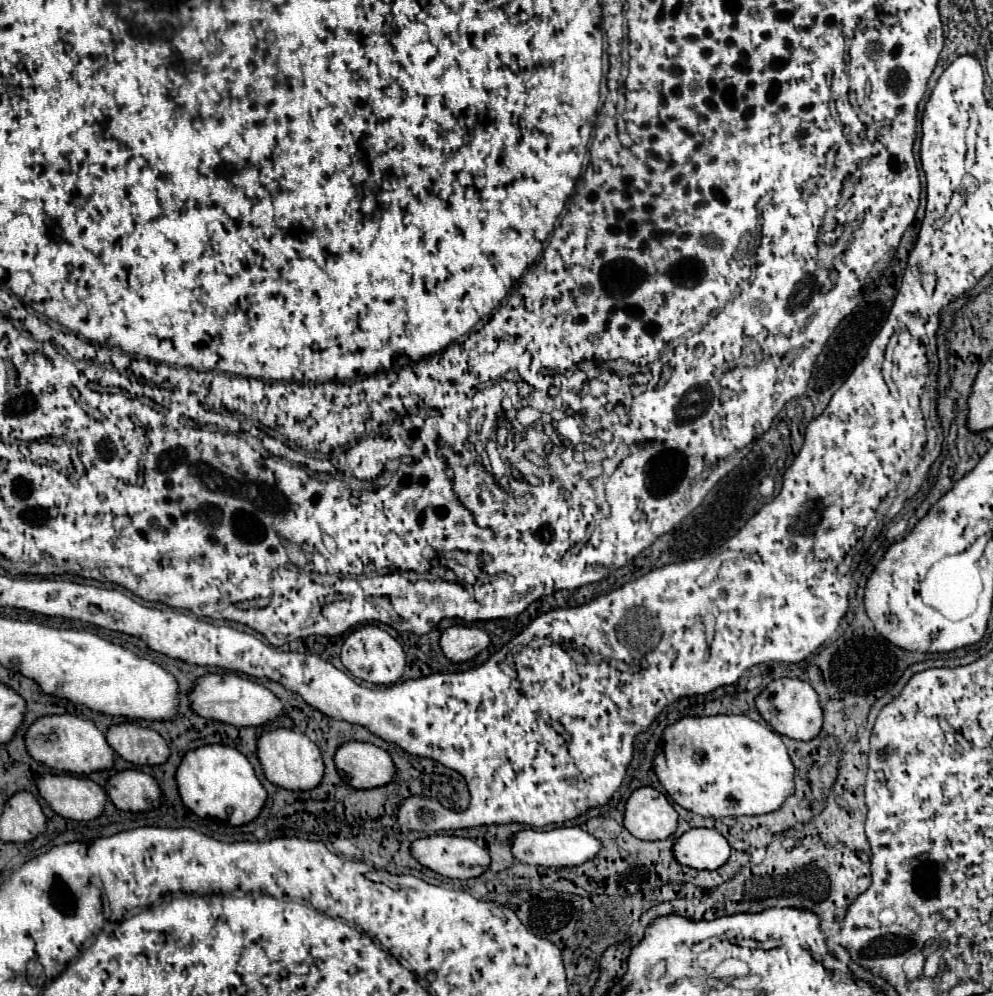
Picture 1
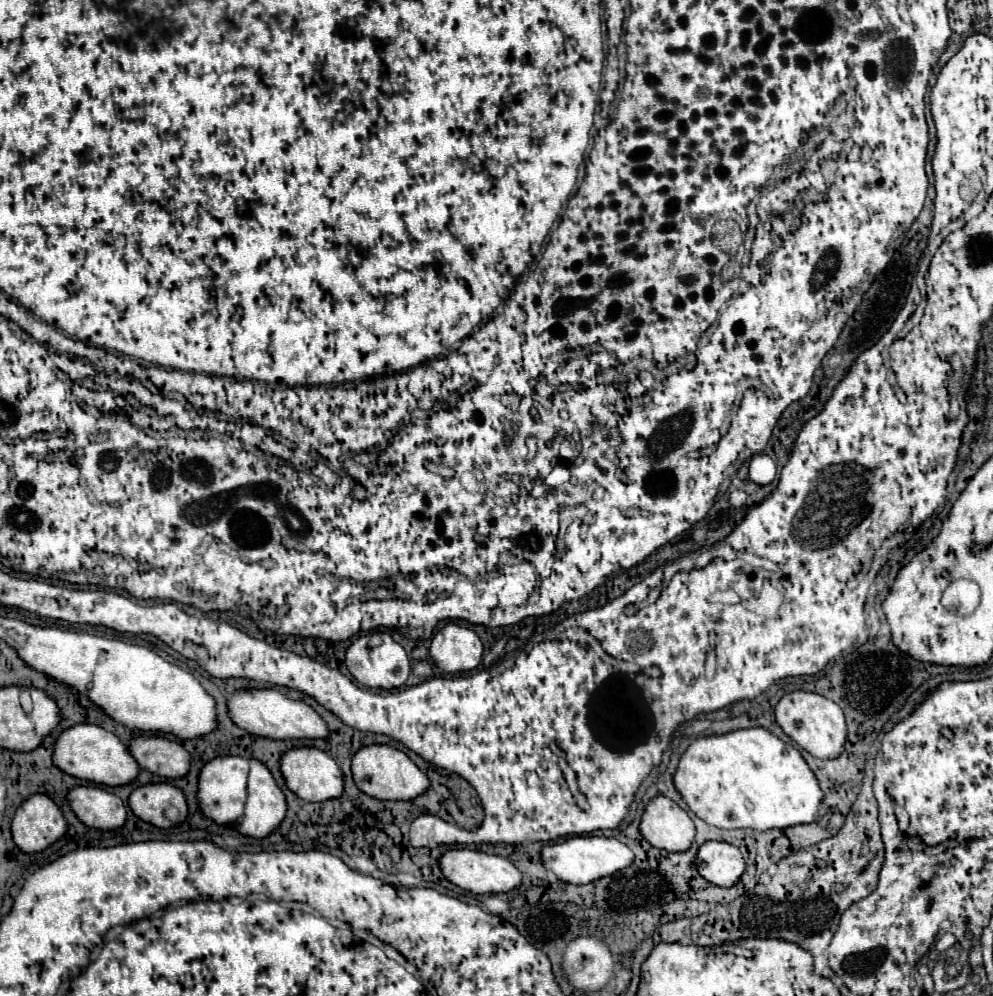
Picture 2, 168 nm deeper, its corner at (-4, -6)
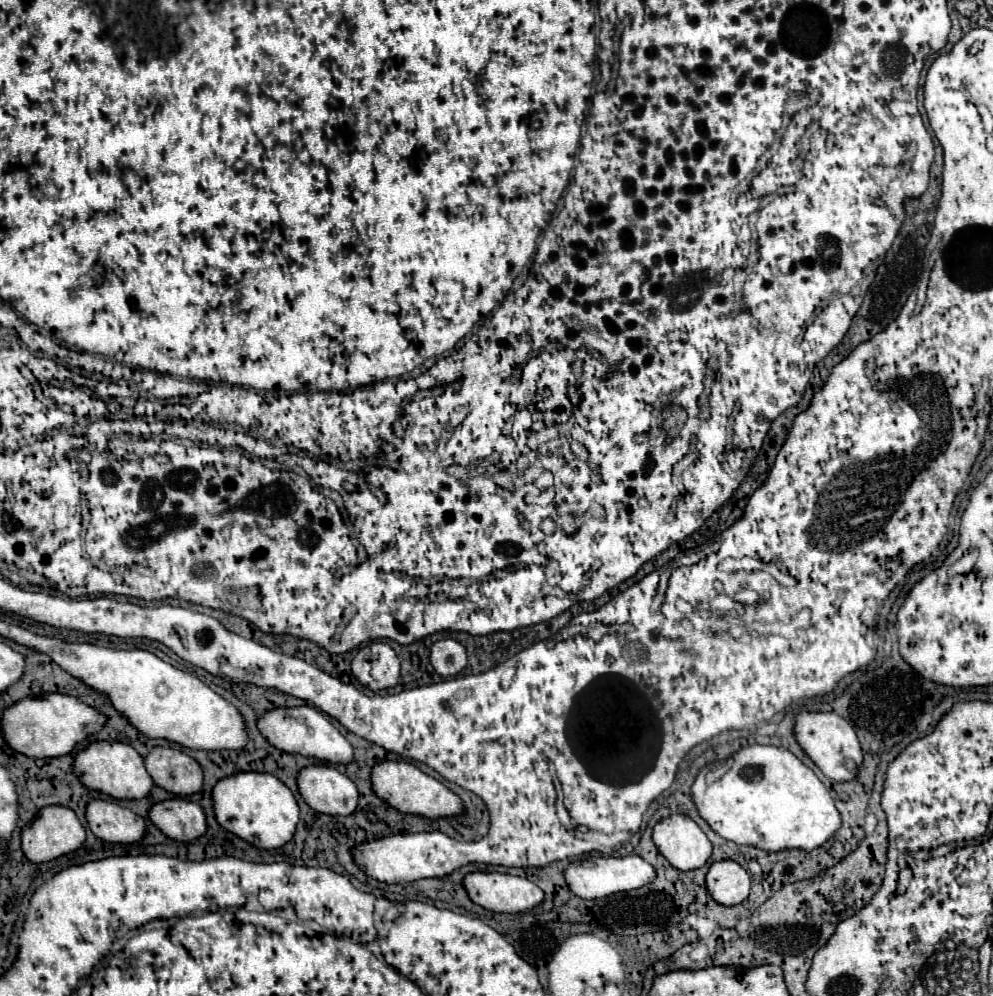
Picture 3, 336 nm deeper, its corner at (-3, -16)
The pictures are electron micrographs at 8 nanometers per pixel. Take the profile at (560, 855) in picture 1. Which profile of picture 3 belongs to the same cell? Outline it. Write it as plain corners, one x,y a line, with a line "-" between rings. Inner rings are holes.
637,854
621,856
621,858
591,856
587,860
571,862
569,868
567,868
567,884
571,884
571,892
575,892
575,896
585,898
585,900
605,898
605,896
611,896
615,892
637,890
637,888
653,882
655,876
657,876
655,868
649,862
645,862
641,856
637,856

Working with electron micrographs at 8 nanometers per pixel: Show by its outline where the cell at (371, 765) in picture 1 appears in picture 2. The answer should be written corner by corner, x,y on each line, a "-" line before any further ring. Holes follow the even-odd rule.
364,746
352,758
352,776
356,786
378,800
412,800
428,788
428,778
416,768
416,764
400,750
390,746

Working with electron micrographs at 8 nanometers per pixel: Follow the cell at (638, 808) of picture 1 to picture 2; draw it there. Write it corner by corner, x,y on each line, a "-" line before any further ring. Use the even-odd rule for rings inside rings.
652,798
640,820
642,838
654,848
668,852
684,852
694,840
696,828
690,816
670,798

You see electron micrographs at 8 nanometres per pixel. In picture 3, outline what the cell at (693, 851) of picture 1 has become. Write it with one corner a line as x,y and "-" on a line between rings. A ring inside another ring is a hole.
733,860
713,862
707,872
707,890
723,906
737,906
747,900
751,876

